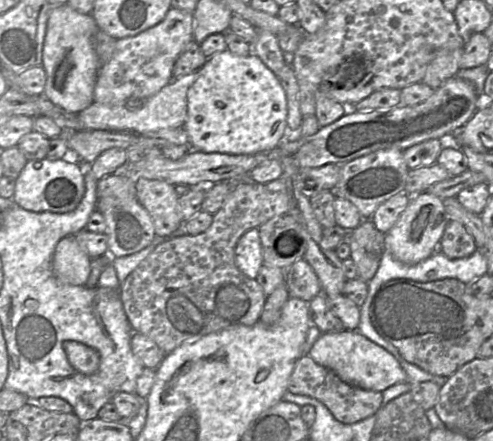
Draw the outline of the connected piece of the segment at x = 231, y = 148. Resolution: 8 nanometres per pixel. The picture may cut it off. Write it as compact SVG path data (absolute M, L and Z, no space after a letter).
M226 49L209 57L198 71L198 78L187 92L184 124L191 150L233 155L255 154L275 148L289 135L286 93L277 76L254 52L239 56Z

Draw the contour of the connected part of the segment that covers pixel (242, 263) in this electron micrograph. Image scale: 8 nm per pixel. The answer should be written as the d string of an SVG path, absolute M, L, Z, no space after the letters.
M258 228L243 234L235 247L235 263L248 278L256 279L263 265L262 246Z

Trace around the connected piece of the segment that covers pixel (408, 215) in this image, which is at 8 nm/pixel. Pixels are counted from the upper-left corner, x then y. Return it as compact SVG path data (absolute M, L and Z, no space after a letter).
M426 192L413 196L397 222L385 234L385 249L404 264L417 264L439 250L447 222L448 215L440 198Z

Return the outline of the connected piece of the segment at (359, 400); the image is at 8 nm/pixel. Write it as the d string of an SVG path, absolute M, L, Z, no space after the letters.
M303 355L297 361L288 382L288 391L320 401L336 420L344 424L353 424L375 415L382 406L382 392L364 390L344 382L333 371L317 364L309 355Z

